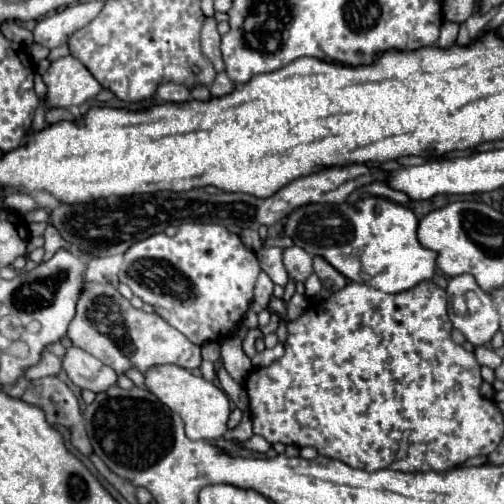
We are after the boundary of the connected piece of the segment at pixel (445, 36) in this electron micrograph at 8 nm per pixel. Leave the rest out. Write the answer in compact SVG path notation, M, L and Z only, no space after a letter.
M444 21L442 23L440 38L438 38L438 48L450 48L450 46L456 42L456 34L458 34L458 26Z

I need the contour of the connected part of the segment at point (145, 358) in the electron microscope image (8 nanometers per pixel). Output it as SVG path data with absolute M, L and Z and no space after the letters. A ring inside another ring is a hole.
M84 282L76 304L76 316L70 322L66 336L74 346L90 352L116 372L126 372L130 368L148 372L162 364L176 364L180 368L194 370L202 362L198 344L192 344L158 314L146 314L144 310L132 308L132 304L112 284Z

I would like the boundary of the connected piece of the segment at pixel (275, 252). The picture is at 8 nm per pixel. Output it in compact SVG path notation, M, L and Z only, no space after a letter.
M270 246L270 248L262 248L258 252L258 262L260 262L260 268L272 278L274 284L280 284L280 286L286 286L288 282L288 272L282 264L282 248L278 246Z

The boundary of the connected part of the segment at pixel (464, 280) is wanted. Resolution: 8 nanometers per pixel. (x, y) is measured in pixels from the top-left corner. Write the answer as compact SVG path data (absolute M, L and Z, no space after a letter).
M460 274L460 276L450 278L446 292L448 292L448 316L454 324L454 328L460 330L464 334L464 338L474 346L488 344L500 328L500 318L498 318L498 312L490 300L490 294L486 294L476 284L474 276L470 276L470 274Z

